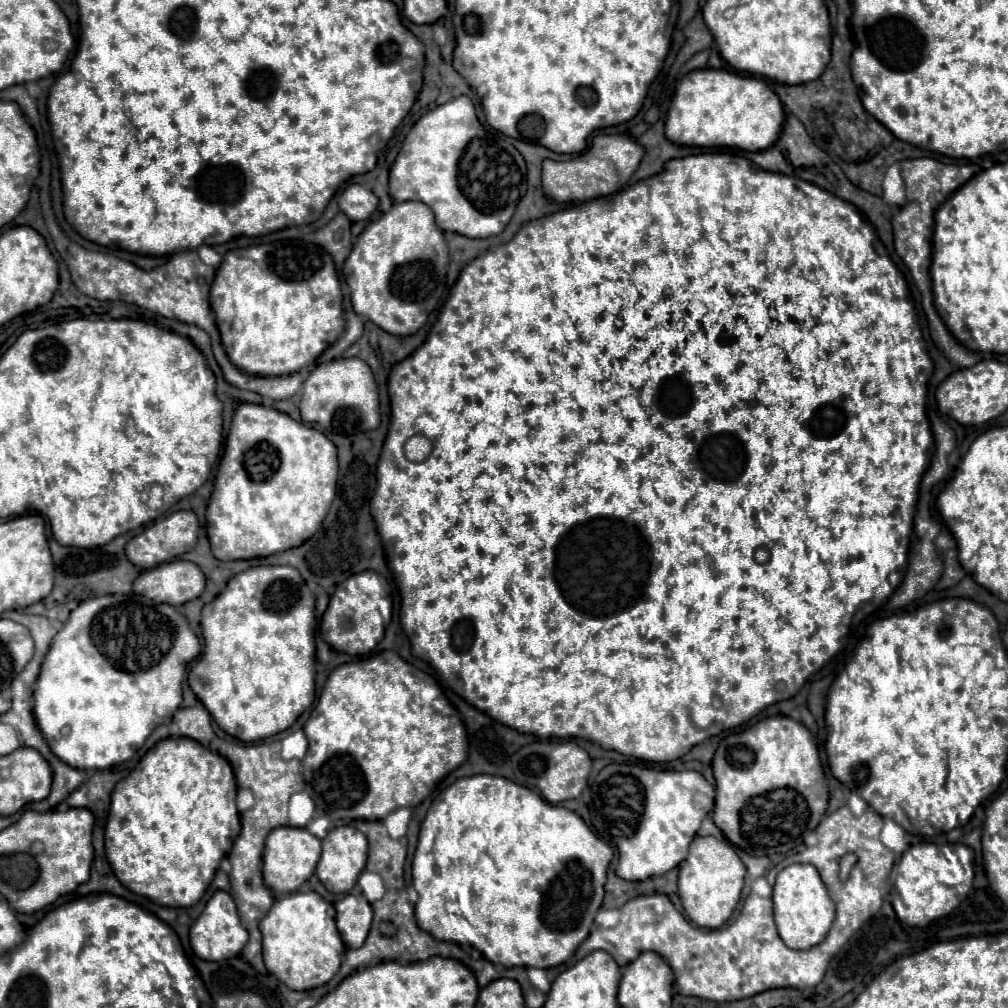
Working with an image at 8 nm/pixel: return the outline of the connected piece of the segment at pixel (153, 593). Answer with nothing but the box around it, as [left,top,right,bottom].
[133,559,205,607]

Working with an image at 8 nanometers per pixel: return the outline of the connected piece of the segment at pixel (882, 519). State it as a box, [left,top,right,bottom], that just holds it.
[371,153,933,761]

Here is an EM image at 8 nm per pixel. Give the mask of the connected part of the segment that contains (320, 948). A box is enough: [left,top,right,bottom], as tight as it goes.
[261,891,345,991]

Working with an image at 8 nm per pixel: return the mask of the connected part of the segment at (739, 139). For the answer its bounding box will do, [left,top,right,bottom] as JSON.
[665,69,785,151]

